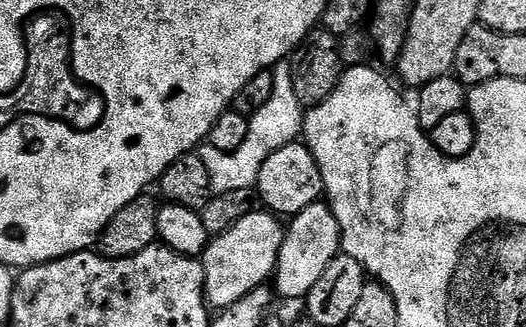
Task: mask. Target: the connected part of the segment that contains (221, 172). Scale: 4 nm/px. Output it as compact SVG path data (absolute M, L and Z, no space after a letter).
M282 61L272 68L275 77L275 89L271 98L259 109L259 113L249 116L247 137L239 149L231 153L216 151L211 146L200 148L199 154L203 165L207 165L207 173L211 173L211 185L216 194L231 193L235 189L254 189L259 177L259 169L263 169L267 157L283 145L291 145L302 138L305 125L306 108L302 107L299 97L295 97L295 85L291 81L291 69L288 62Z

